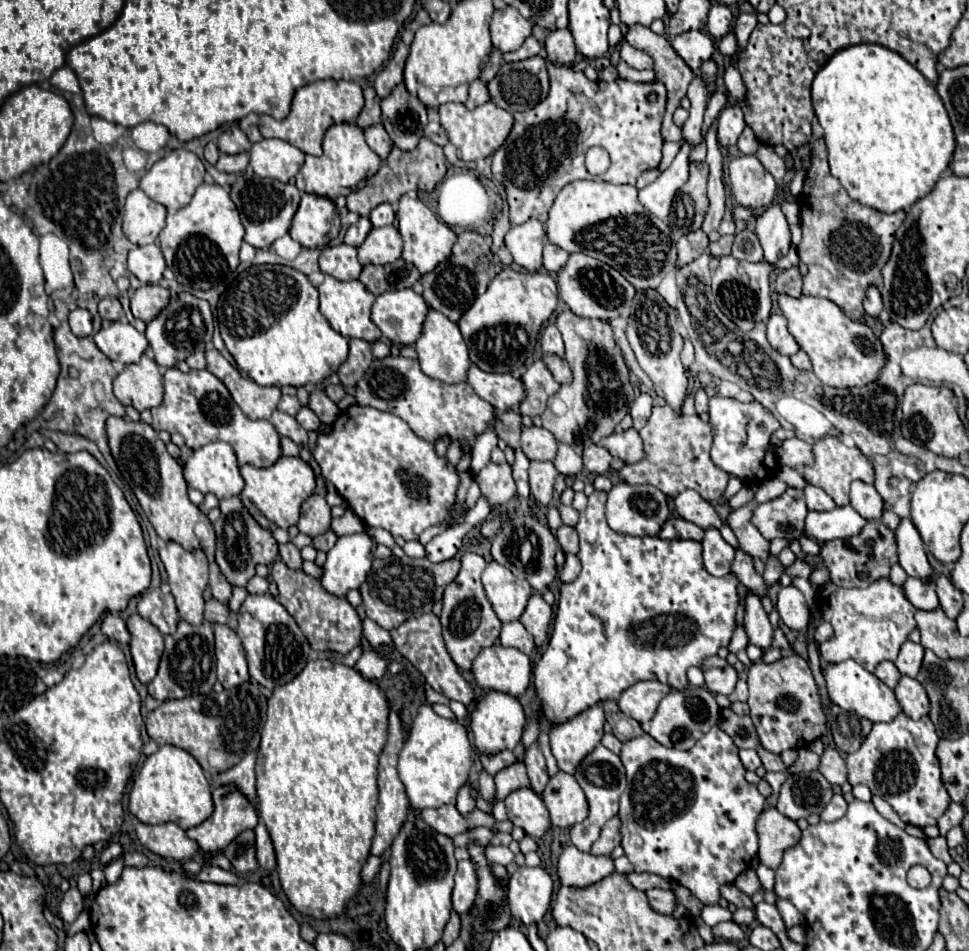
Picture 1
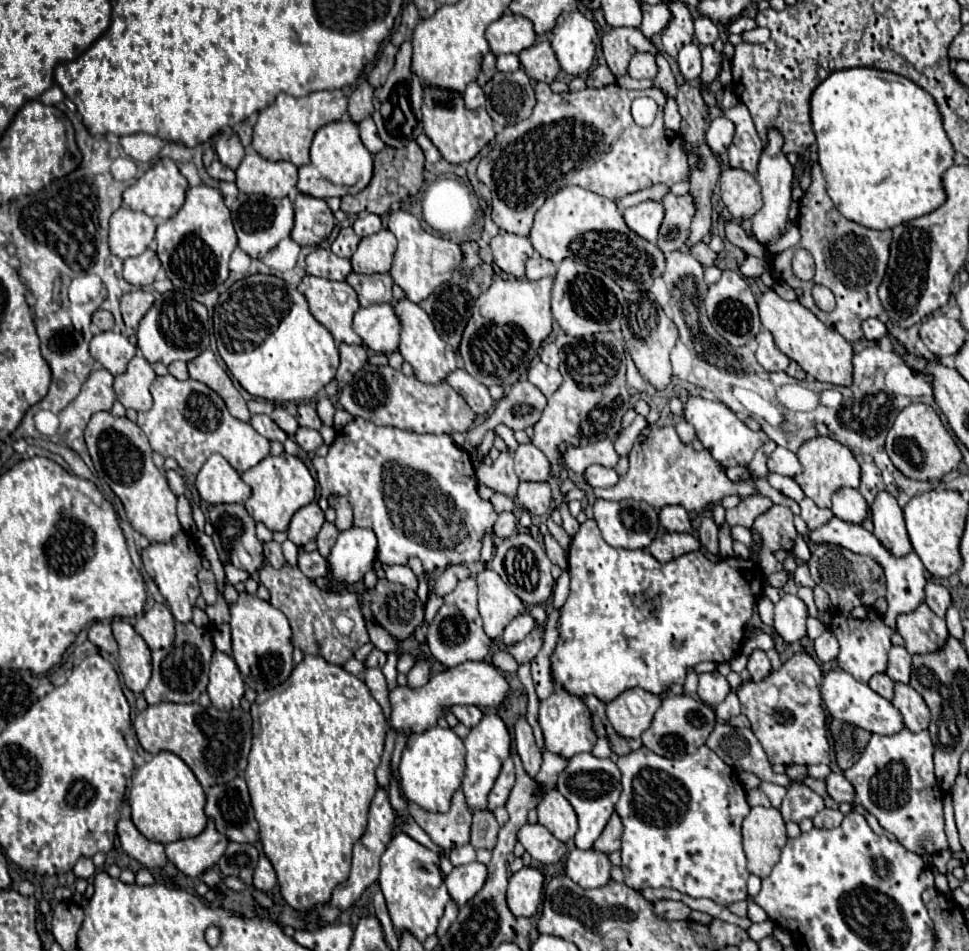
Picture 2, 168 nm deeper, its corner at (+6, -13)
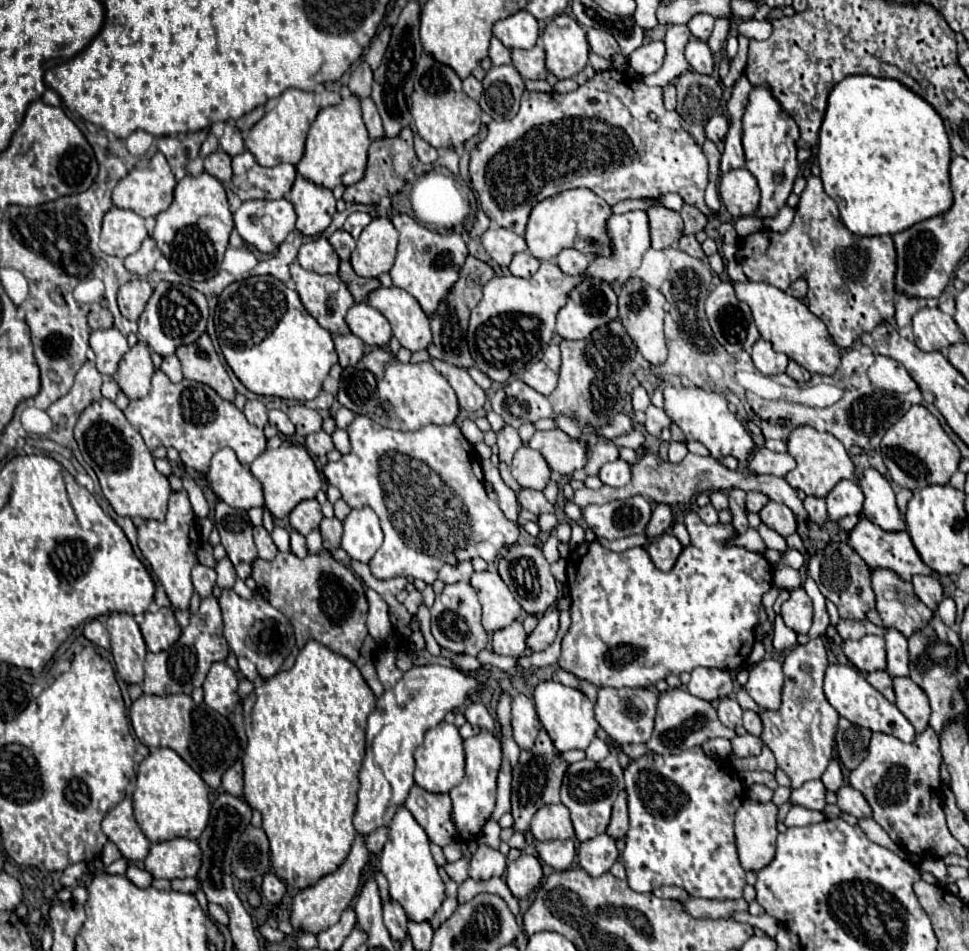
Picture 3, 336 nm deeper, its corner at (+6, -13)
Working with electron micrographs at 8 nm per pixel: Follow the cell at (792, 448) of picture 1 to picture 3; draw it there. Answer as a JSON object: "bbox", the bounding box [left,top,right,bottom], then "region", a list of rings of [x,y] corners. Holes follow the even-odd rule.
{"bbox":[748,447,796,477],"region":[[[756,447],[748,459],[748,471],[754,475],[784,477],[794,465],[796,461],[788,453],[774,453],[766,447]]]}

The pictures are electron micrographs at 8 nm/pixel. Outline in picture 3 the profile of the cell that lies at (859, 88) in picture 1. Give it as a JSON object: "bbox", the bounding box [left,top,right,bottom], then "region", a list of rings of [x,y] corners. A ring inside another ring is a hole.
{"bbox":[818,75,952,237],"region":[[[852,75],[842,79],[830,93],[828,97],[828,109],[820,127],[820,141],[818,141],[818,163],[820,163],[820,171],[822,171],[822,183],[826,193],[838,203],[840,209],[840,217],[844,221],[844,225],[854,233],[854,235],[862,235],[862,237],[874,237],[874,235],[896,235],[906,231],[908,227],[942,215],[952,207],[952,191],[950,191],[950,177],[948,177],[948,167],[950,167],[950,141],[944,129],[944,123],[940,119],[940,115],[924,101],[920,99],[916,93],[908,91],[900,81],[896,79],[880,79],[880,77],[872,77],[872,75]]]}

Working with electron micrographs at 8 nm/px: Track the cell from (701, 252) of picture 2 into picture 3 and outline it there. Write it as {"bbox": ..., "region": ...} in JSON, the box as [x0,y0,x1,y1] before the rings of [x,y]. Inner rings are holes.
{"bbox":[678,235,706,259],"region":[[[682,235],[682,239],[678,241],[678,247],[680,247],[684,253],[692,255],[692,257],[698,257],[698,259],[704,259],[704,257],[706,257],[704,251],[700,249],[700,243],[696,241],[694,235]]]}

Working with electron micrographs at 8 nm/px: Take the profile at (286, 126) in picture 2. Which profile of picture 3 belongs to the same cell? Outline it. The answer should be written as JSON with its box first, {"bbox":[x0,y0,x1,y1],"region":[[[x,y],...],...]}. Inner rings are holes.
{"bbox":[244,89,340,167],"region":[[[286,89],[274,103],[274,107],[244,135],[244,143],[248,151],[254,155],[254,159],[262,167],[274,167],[280,163],[292,163],[296,165],[302,155],[304,155],[304,143],[308,129],[318,115],[320,109],[334,105],[340,101],[338,93],[322,91],[322,93],[312,93],[312,91],[300,91],[300,89]]]}

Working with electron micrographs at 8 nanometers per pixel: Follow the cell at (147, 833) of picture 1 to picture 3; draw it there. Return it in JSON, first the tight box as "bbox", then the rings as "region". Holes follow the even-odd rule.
{"bbox":[102,797,150,861],"region":[[[124,797],[106,817],[102,819],[102,831],[110,841],[116,843],[120,853],[128,859],[142,861],[148,855],[150,841],[140,831],[134,815],[132,815],[132,799]]]}

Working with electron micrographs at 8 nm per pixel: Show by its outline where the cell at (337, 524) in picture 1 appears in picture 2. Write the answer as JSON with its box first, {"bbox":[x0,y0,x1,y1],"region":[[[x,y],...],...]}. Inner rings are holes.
{"bbox":[336,497,352,531],"region":[[[344,497],[336,499],[336,527],[338,531],[346,531],[352,527],[352,509]]]}

